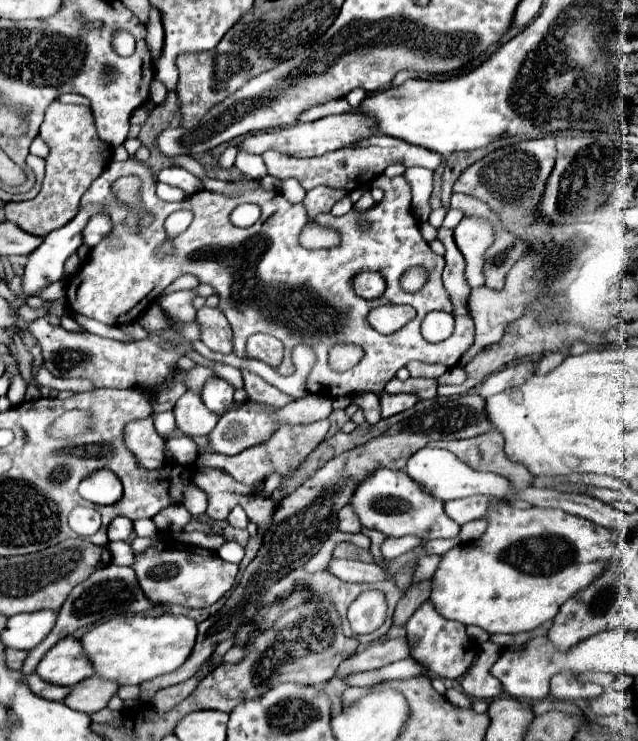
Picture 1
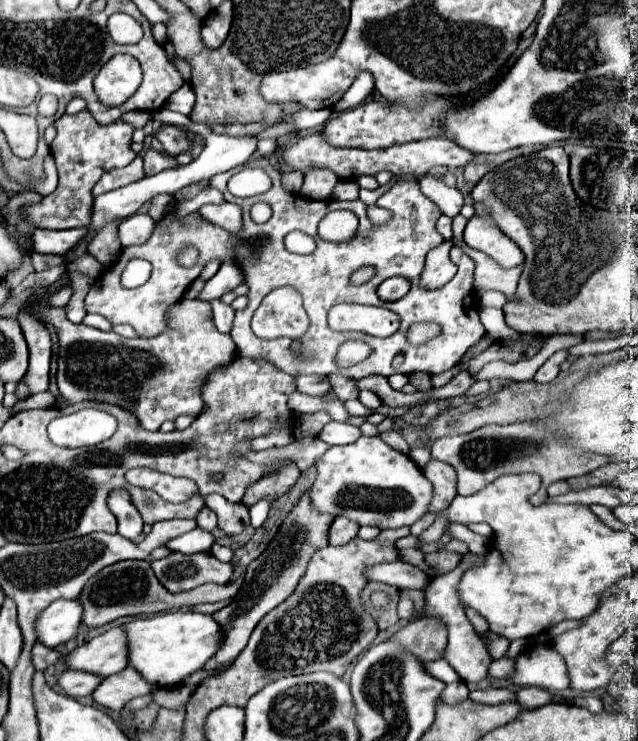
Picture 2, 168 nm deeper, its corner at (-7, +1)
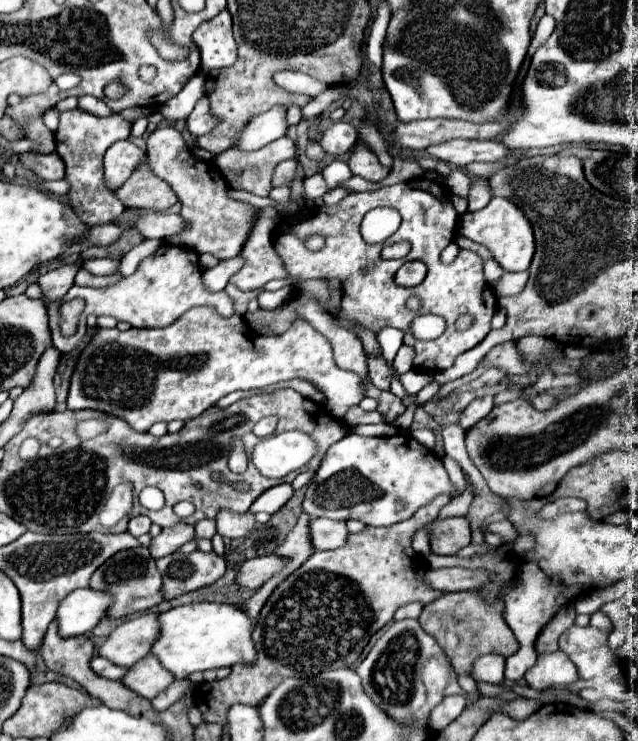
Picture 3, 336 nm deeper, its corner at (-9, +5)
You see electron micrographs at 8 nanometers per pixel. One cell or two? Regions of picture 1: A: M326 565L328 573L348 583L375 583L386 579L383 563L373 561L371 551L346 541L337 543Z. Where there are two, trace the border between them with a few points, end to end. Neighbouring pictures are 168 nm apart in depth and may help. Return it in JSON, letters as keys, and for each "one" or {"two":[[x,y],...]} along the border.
{"A":{"two":[[333,556],[353,559],[372,561]]}}

